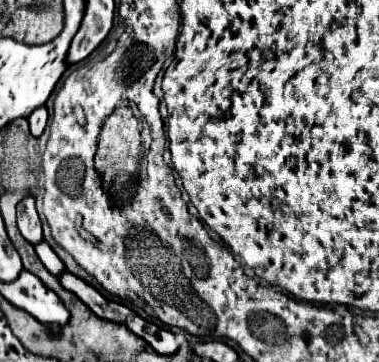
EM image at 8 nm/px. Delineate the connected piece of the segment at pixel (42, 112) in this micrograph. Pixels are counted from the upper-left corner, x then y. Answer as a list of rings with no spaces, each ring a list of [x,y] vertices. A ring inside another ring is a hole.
[[[39,106],[39,108],[33,110],[29,116],[31,116],[31,118],[27,118],[27,120],[29,120],[31,134],[33,134],[35,138],[39,138],[39,136],[43,134],[43,130],[45,130],[45,124],[47,124],[47,108],[45,108],[45,106]]]

